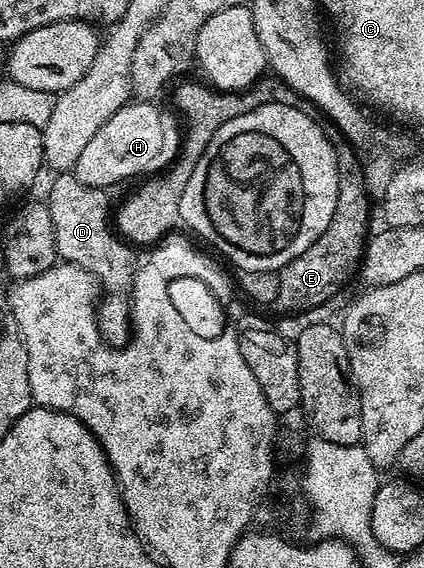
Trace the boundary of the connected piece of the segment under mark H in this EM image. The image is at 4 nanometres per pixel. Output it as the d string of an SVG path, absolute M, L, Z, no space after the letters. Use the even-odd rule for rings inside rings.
M137 99L120 107L82 149L74 169L78 182L108 190L111 184L120 184L131 176L147 178L163 172L180 154L182 128L171 111L168 113L158 105L151 100Z

